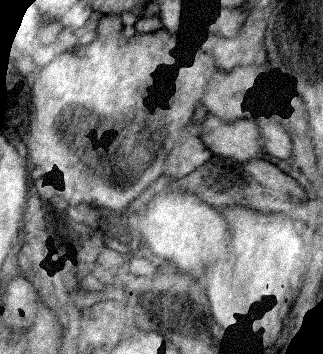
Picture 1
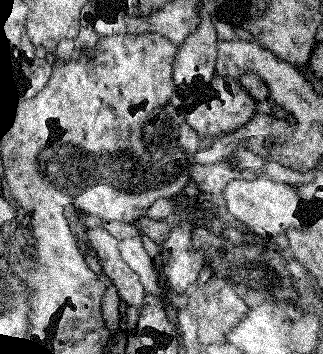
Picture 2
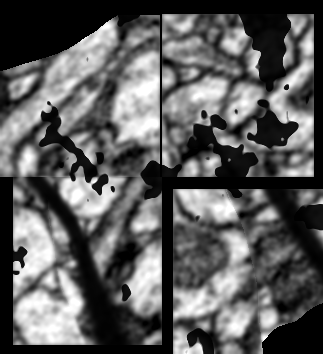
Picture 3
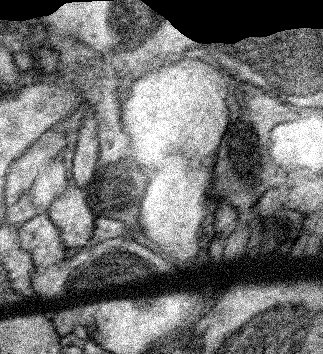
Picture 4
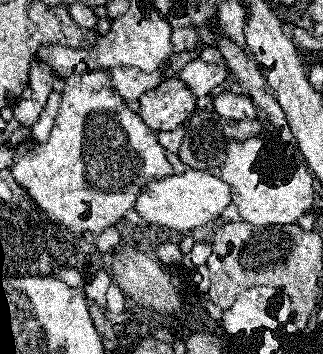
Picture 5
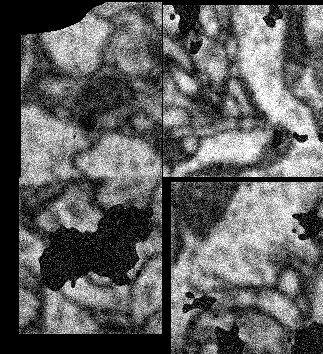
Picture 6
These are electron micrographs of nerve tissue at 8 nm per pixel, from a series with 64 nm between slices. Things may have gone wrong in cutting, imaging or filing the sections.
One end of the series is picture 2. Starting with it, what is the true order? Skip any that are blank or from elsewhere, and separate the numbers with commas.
2, 6, 1, 4, 5, 3

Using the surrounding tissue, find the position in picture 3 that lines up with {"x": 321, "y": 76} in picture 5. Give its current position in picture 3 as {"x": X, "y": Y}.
{"x": 12, "y": 92}

